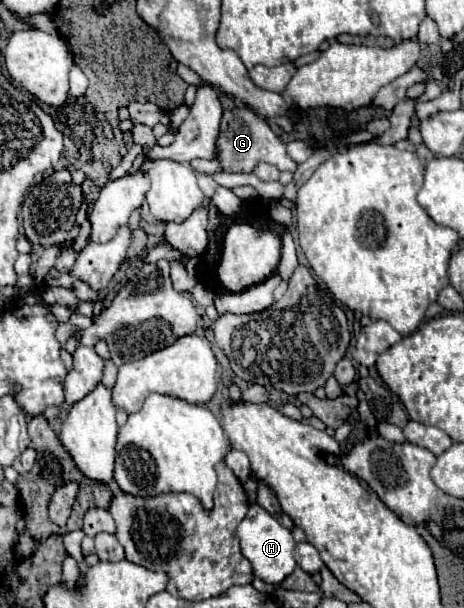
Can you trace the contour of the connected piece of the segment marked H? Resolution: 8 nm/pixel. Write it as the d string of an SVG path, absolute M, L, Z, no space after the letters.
M257 502L249 506L247 516L243 518L243 522L237 526L237 536L241 540L241 552L243 556L251 562L253 566L253 574L257 578L261 578L267 584L281 584L297 566L295 562L295 540L291 530L287 530L285 526L281 526L277 522L277 518L273 514L269 514L263 506L259 506Z

